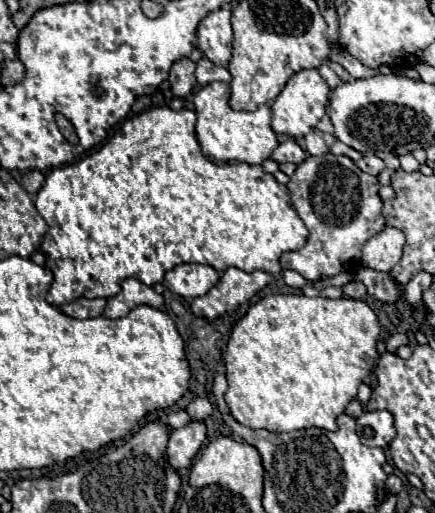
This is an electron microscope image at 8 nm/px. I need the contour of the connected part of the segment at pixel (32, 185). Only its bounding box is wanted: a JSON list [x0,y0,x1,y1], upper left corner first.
[21,170,45,194]

